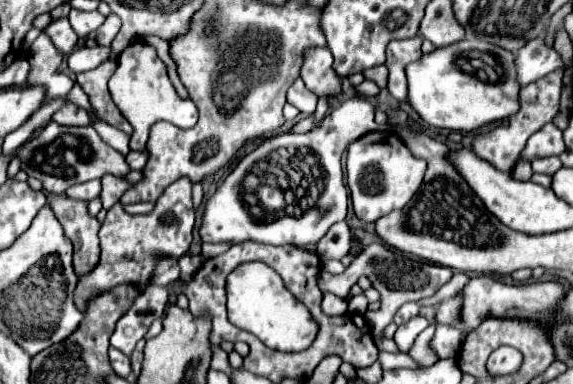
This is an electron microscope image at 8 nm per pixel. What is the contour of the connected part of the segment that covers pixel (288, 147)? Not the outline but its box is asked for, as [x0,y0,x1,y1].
[199,95,379,245]

